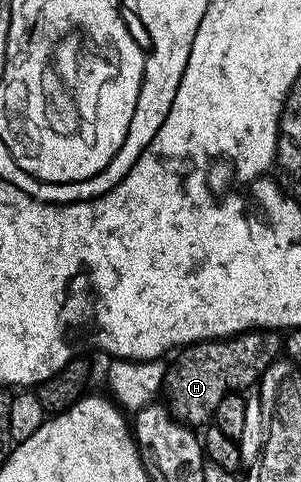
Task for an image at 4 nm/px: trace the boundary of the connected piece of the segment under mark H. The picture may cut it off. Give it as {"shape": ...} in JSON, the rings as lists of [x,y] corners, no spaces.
{"shape":[[[272,330],[248,331],[227,340],[195,342],[183,347],[167,365],[164,377],[163,391],[169,398],[168,407],[173,418],[192,428],[207,425],[224,395],[255,387],[268,366],[279,359],[282,349],[281,333]]]}

